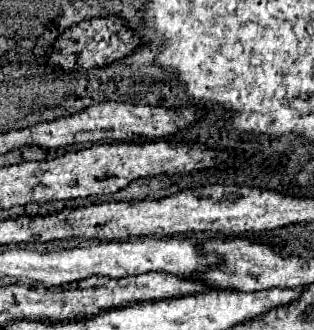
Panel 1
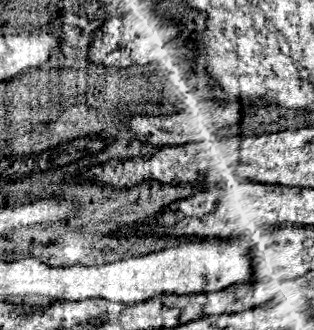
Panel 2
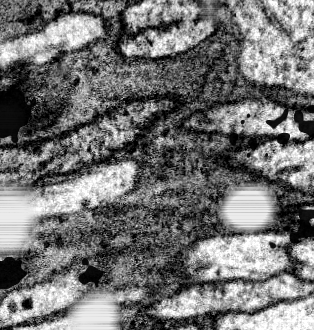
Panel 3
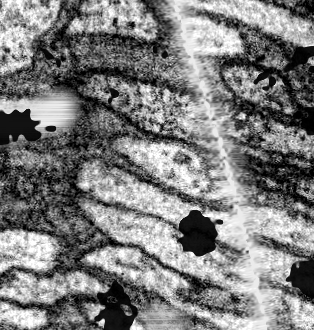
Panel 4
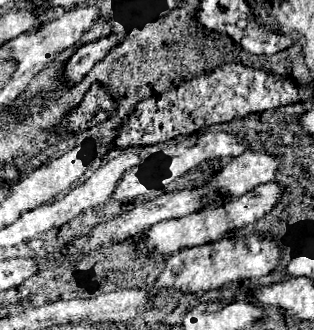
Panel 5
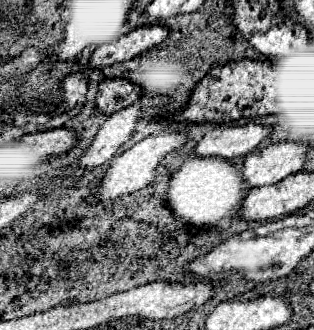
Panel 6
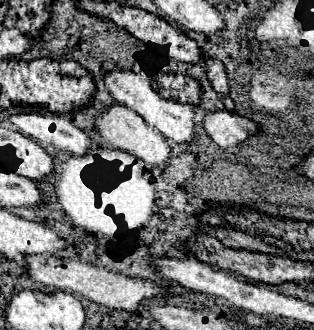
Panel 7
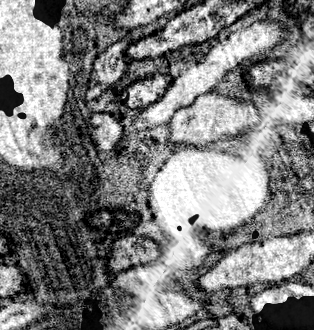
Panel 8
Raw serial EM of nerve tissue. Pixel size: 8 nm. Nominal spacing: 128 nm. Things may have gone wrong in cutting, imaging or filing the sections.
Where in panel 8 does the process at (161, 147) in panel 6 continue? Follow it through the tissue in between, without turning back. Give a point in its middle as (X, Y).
(212, 116)

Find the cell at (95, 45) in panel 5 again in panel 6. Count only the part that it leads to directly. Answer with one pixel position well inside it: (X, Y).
(142, 39)

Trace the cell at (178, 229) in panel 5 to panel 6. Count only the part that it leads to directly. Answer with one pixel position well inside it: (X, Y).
(285, 198)

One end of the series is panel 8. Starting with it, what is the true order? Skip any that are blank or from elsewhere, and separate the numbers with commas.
8, 7, 6, 5, 4, 3, 2, 1

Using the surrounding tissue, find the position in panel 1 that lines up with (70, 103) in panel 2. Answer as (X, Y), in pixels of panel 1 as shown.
(62, 101)

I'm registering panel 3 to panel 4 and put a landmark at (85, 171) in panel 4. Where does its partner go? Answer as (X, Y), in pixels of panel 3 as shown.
(226, 177)

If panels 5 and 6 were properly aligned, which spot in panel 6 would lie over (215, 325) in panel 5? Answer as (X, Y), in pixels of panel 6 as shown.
(221, 326)

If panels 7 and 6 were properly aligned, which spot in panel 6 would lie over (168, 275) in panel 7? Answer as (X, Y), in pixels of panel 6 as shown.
(150, 278)

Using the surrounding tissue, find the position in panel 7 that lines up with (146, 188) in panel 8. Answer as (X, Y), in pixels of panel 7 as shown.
(162, 182)

